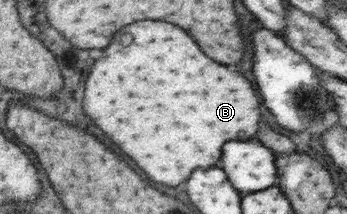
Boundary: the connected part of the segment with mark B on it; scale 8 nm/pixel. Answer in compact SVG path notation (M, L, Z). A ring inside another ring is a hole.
M143 20L143 22L135 22L131 26L127 26L127 32L131 34L125 34L121 38L117 38L111 48L107 50L107 58L99 60L93 68L93 74L89 78L89 84L87 84L87 112L99 122L101 128L105 128L105 132L127 152L131 154L139 164L141 168L157 182L167 182L171 186L179 186L183 182L187 182L197 168L211 168L215 166L217 162L221 162L223 158L223 148L227 142L231 140L247 140L247 138L253 138L259 130L261 130L261 120L263 120L263 110L261 110L261 100L259 100L259 94L255 90L255 86L251 84L249 78L245 78L241 72L233 72L229 66L213 60L211 56L207 56L201 46L197 44L197 40L181 26L177 24L171 24L171 22L159 22L159 20Z

